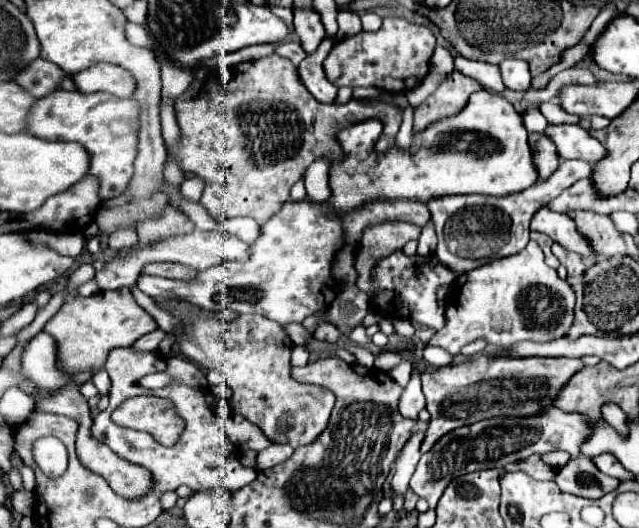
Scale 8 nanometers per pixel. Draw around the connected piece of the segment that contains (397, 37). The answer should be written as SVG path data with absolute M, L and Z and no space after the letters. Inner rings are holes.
M384 17L378 31L360 31L358 35L336 41L324 59L324 73L336 87L376 87L390 93L406 93L428 75L434 47L436 37L428 27L410 23L404 17Z

